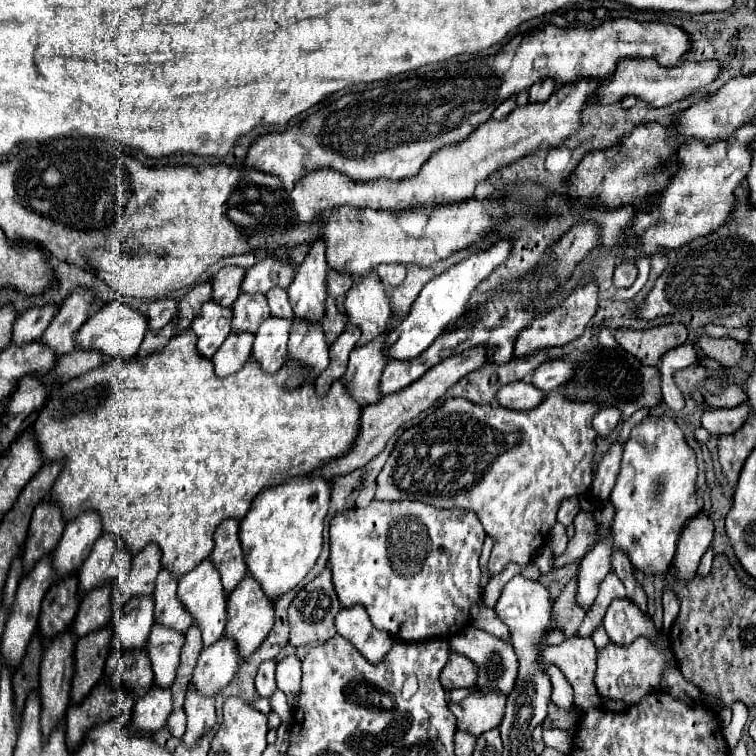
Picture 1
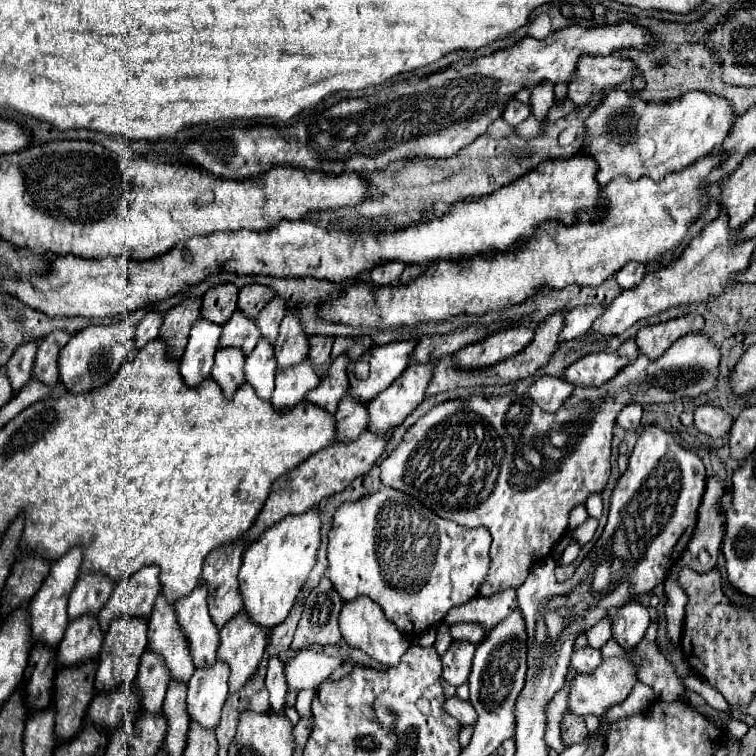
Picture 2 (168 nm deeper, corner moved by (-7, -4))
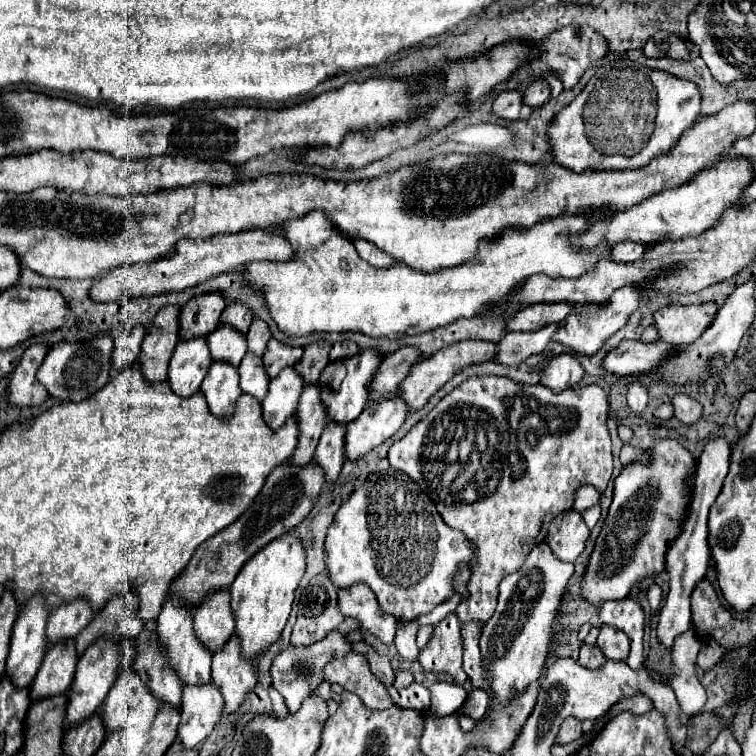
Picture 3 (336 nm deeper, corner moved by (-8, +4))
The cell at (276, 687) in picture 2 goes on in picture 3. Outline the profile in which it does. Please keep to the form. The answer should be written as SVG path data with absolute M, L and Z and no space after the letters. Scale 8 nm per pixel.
M331 631L325 639L309 645L309 647L287 647L283 649L271 665L271 679L273 679L273 687L283 695L289 713L295 713L301 703L311 697L313 689L323 681L323 667L333 659L339 657L339 653L343 651L343 655L347 655L351 651L351 645L345 641L345 637L339 631Z

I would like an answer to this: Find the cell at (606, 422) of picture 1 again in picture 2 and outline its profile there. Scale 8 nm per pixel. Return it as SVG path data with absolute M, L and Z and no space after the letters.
M630 403L630 405L626 405L626 407L618 413L616 423L618 423L622 429L636 429L636 427L640 425L640 417L642 417L642 405Z

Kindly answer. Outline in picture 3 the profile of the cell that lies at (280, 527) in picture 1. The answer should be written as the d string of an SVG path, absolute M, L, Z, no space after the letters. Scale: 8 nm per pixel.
M293 531L273 539L257 551L239 571L231 585L231 607L235 615L235 631L241 639L243 655L253 659L275 643L289 619L295 589L305 573L305 543Z

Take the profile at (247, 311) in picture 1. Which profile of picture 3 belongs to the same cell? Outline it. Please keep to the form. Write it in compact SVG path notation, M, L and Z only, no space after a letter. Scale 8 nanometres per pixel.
M219 327L211 335L207 335L207 345L211 349L213 361L229 361L239 365L243 355L247 353L247 339L239 335L235 327Z

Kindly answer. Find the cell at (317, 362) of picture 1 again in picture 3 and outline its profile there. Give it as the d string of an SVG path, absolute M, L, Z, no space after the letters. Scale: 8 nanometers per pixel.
M293 367L283 369L275 379L271 379L269 393L261 401L263 419L271 429L279 429L287 421L287 417L297 411L303 387L305 381Z

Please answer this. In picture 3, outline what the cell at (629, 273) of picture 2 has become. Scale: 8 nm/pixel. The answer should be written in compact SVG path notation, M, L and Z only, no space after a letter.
M623 241L619 245L615 245L615 251L611 255L611 259L615 263L635 263L643 257L645 253L645 245L643 243L635 243L635 241Z

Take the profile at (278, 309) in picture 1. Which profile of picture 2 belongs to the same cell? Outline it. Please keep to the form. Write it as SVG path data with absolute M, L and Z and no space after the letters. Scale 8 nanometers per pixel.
M274 297L258 315L256 319L256 325L258 325L258 331L264 339L268 339L270 343L274 343L274 339L278 337L278 327L284 319L284 301L280 297Z

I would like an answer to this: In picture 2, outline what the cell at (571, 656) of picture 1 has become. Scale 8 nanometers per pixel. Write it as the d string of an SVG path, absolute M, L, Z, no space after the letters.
M584 647L574 651L572 655L572 669L578 673L592 673L602 663L602 655L598 649Z

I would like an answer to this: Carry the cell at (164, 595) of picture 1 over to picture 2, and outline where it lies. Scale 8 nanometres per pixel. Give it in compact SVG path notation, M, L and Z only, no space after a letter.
M160 593L154 611L148 619L148 651L160 655L170 671L170 677L180 683L188 683L194 673L194 663L190 663L190 653L186 651L186 641L178 623L174 623L174 607Z

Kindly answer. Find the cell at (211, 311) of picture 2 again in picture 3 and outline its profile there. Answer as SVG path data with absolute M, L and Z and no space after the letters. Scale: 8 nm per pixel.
M203 293L193 297L183 309L181 309L181 337L201 337L209 335L219 325L219 315L225 309L225 297L223 293Z

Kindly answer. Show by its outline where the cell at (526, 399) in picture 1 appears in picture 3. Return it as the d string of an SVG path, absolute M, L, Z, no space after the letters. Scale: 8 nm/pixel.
M563 353L547 363L541 375L541 385L549 387L551 391L563 391L567 387L577 385L583 379L583 373L585 371L579 365L579 361L573 355Z

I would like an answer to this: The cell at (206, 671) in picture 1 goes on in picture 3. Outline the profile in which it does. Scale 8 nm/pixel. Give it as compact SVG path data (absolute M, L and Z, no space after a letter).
M203 683L203 687L183 687L179 737L185 749L197 747L209 737L213 727L223 715L223 695L215 683Z

